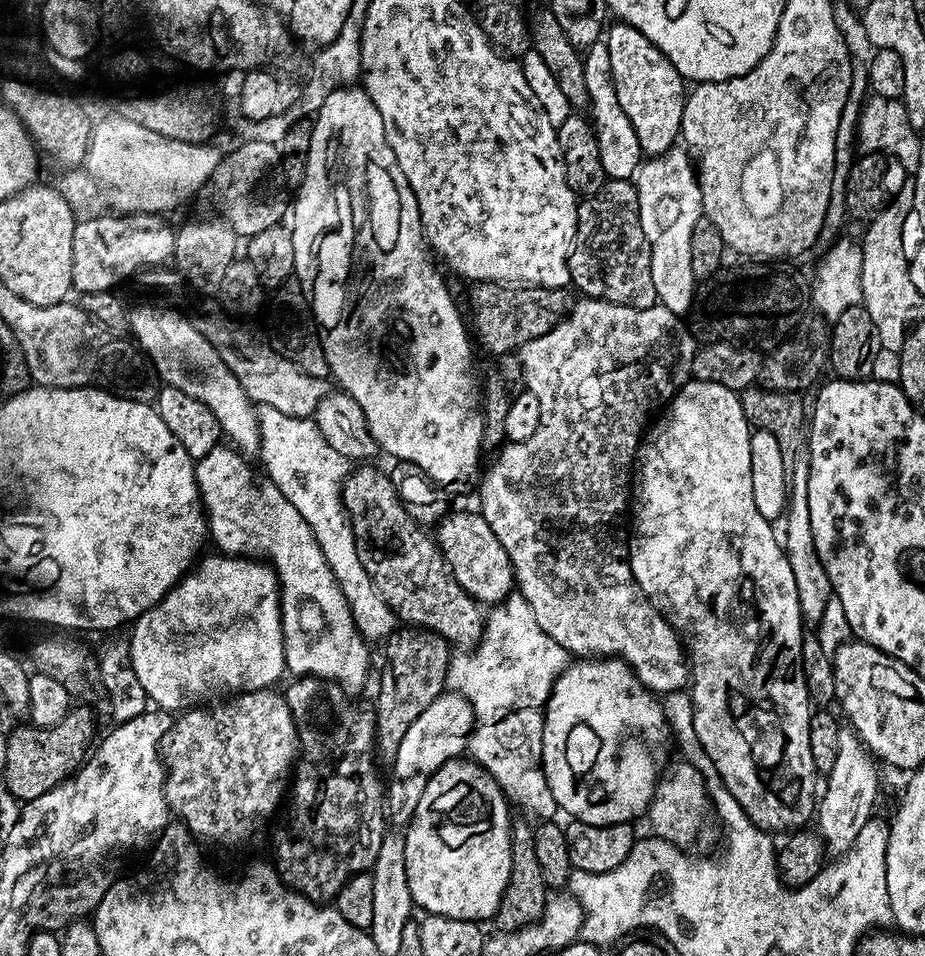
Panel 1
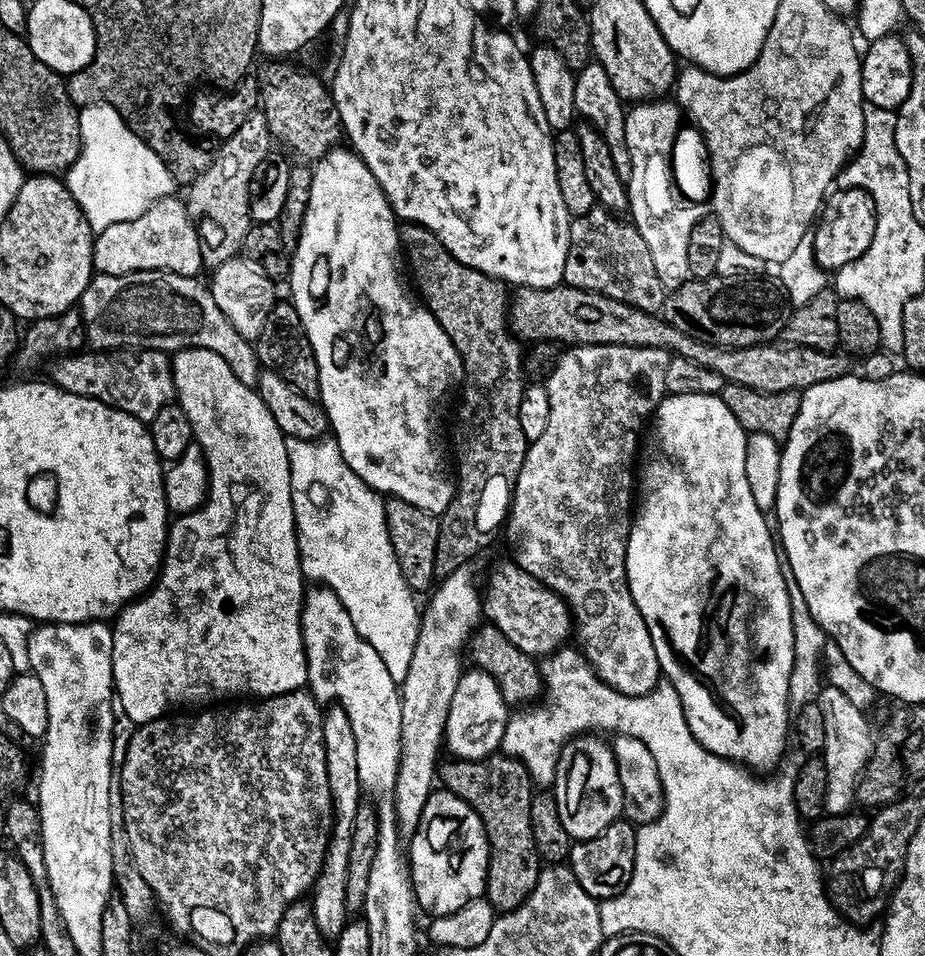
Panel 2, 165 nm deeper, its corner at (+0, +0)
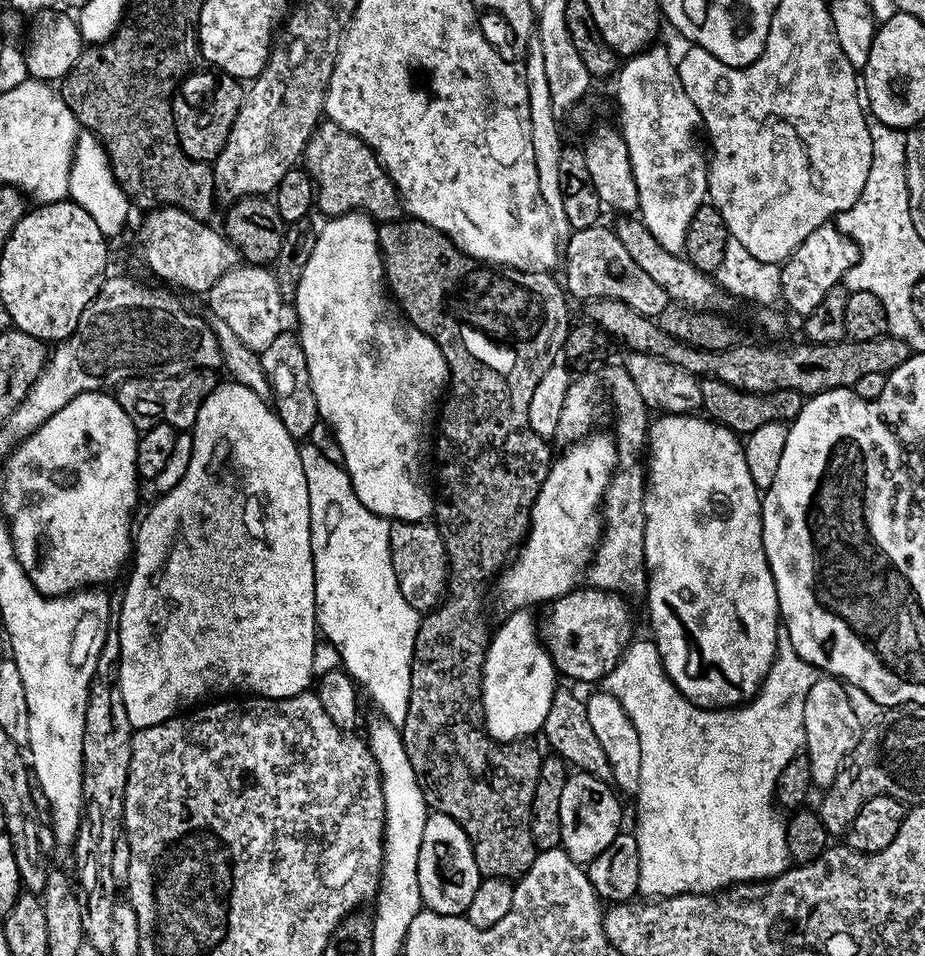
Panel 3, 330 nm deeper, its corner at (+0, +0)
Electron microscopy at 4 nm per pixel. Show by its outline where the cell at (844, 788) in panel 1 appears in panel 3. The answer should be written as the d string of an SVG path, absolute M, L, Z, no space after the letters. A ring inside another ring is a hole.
M821 675L810 686L810 694L806 694L806 734L804 748L810 762L810 774L813 785L823 790L830 787L834 778L838 778L840 768L848 755L858 746L862 725L853 713L853 707L847 697L847 690L841 681L834 676Z

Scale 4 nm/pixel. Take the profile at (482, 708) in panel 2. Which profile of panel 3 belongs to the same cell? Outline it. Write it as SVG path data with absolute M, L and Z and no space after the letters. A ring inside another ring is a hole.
M521 610L503 617L504 625L491 633L484 653L482 706L484 728L496 740L532 738L543 729L550 702L558 687L552 656L538 635L531 611ZM557 680L557 681L556 681Z

